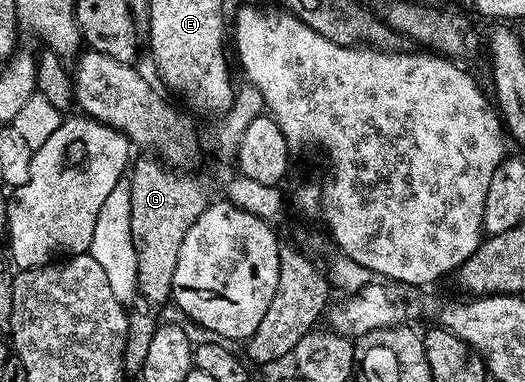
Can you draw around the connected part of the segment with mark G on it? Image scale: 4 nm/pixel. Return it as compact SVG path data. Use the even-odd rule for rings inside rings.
M149 158L153 159L141 159L138 163L136 160L132 164L127 182L131 189L131 241L135 245L137 262L137 295L145 298L151 306L157 307L160 303L170 302L173 294L173 274L175 265L179 261L179 245L183 245L183 237L187 237L187 229L195 225L197 218L209 206L211 196L199 176L185 175L189 173L166 165L160 158Z

